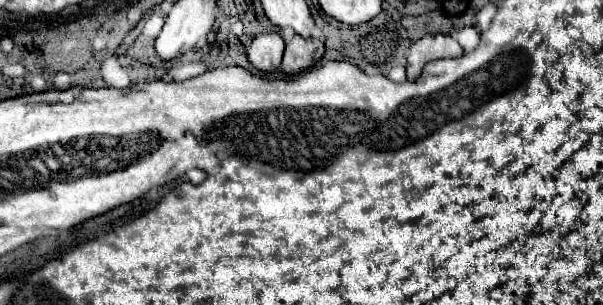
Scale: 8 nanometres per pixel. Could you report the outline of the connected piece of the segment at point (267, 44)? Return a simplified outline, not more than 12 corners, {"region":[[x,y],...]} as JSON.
{"region":[[263,33],[247,47],[249,63],[275,73],[285,43],[279,33]]}

